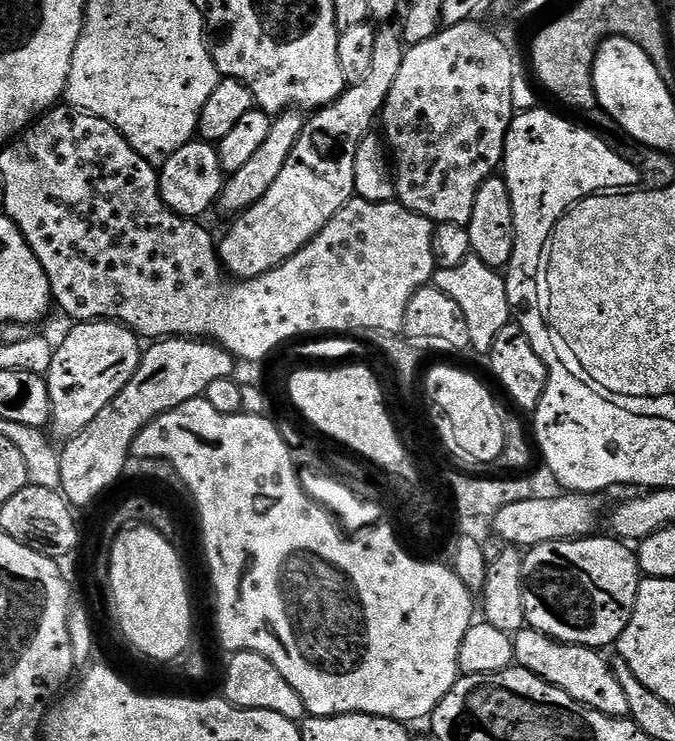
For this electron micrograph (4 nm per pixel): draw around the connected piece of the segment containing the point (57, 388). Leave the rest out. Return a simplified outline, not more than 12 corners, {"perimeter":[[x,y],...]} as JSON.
{"perimeter":[[71,325],[46,373],[51,431],[85,430],[138,371],[141,337]]}

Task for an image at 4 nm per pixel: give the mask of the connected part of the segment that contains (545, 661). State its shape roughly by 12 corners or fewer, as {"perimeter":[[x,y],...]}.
{"perimeter":[[525,628],[515,663],[586,708],[628,716],[607,655]]}

